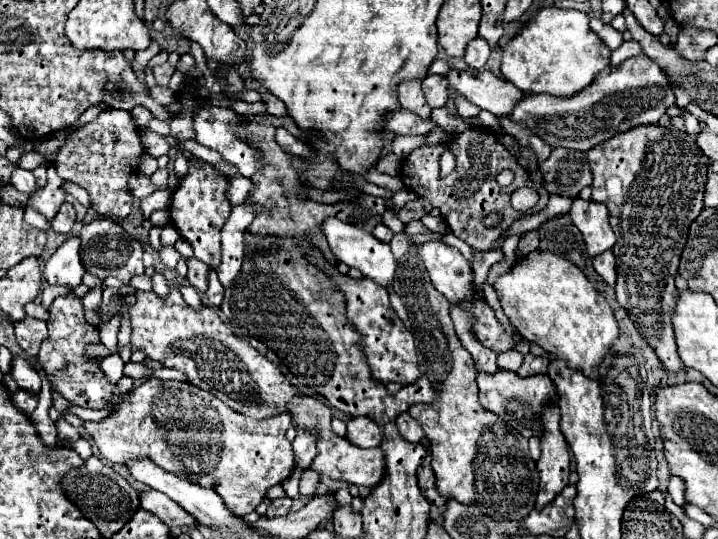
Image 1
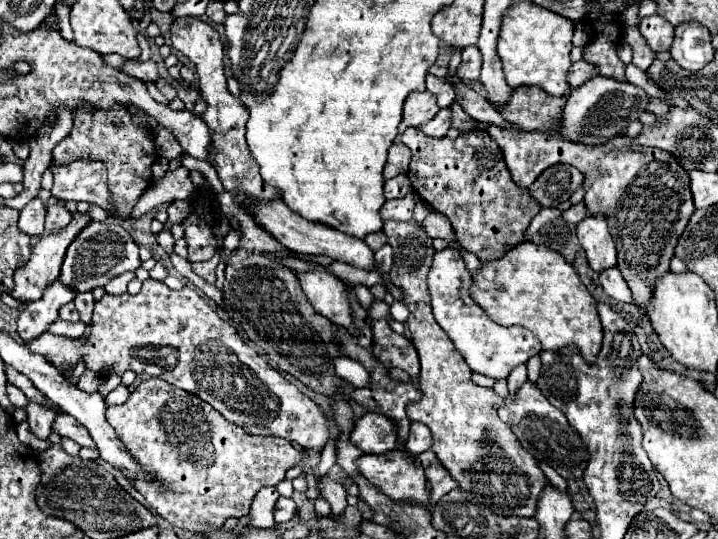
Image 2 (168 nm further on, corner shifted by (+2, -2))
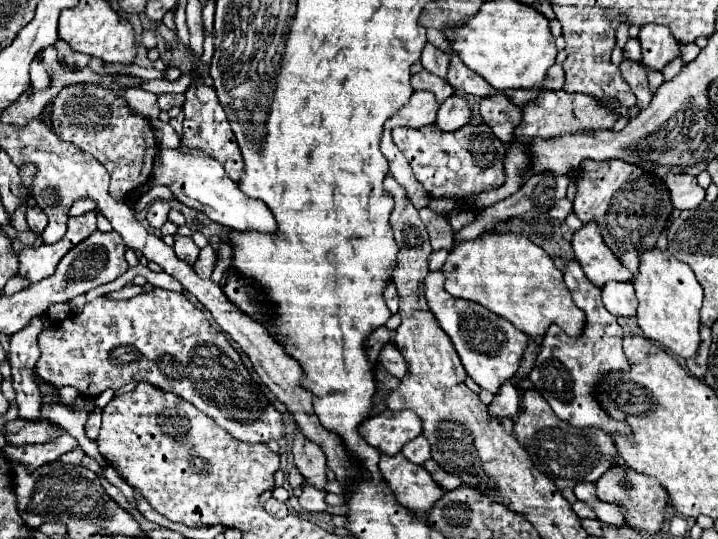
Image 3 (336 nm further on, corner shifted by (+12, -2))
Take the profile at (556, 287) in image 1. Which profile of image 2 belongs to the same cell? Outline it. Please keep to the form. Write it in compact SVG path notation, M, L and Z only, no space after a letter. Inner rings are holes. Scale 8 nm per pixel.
M520 242L506 252L504 258L482 264L474 274L474 286L470 292L484 312L498 324L518 324L534 332L542 350L558 352L564 346L574 344L588 364L596 362L604 338L596 300L562 254L532 242Z

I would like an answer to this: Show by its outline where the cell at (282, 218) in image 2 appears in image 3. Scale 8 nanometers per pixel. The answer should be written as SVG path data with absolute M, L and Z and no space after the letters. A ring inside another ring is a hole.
M180 148L160 150L154 158L154 170L148 184L168 186L170 192L174 194L174 200L206 214L212 222L220 226L232 230L256 230L270 234L276 232L276 220L272 218L272 212L260 200L252 200L244 192L240 192L236 182L232 182L226 176L224 166L202 150L188 150L188 152L182 152Z

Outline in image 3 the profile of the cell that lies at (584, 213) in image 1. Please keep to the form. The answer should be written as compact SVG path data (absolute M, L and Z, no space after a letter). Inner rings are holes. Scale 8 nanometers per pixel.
M590 222L582 226L582 230L574 232L572 248L586 278L598 288L602 288L610 280L616 280L616 282L632 280L632 274L628 272L628 268L624 268L624 264L620 264L620 260L616 260L612 250L604 244L596 224Z

